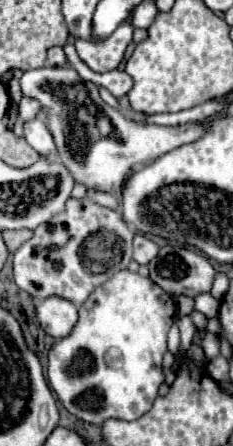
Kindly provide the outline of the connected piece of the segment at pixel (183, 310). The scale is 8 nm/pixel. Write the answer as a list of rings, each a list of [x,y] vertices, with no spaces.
[[[179,296],[177,298],[177,314],[179,316],[185,316],[185,314],[191,314],[195,310],[195,300],[189,298],[189,296]]]

